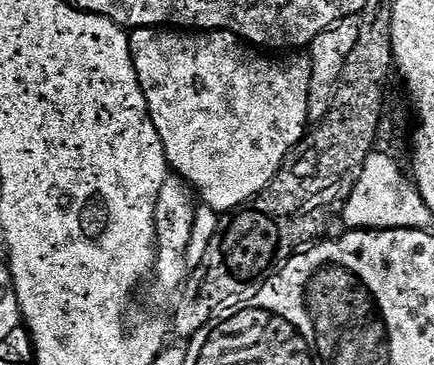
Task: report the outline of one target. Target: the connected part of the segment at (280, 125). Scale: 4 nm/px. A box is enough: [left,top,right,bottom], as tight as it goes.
[130,27,311,213]

